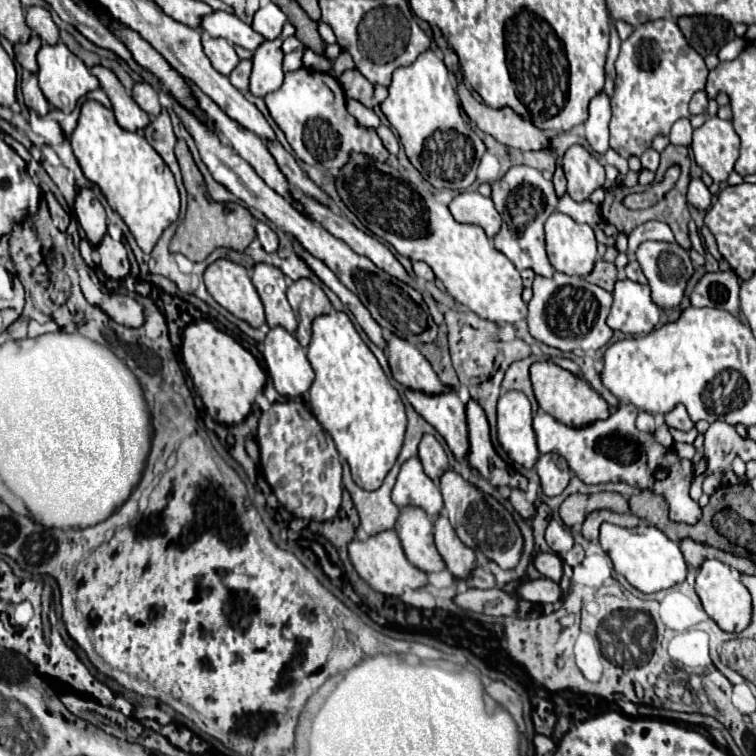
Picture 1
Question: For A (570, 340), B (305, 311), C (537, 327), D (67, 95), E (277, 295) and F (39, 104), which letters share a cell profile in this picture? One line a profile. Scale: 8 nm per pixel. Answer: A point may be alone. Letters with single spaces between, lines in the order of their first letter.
A C
B
D
E
F

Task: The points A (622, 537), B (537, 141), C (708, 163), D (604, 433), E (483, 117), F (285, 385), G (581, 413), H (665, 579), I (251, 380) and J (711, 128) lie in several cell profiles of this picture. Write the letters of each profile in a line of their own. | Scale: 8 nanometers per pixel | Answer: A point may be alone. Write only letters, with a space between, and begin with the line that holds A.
A H
B E
C J
D
F
G
I

